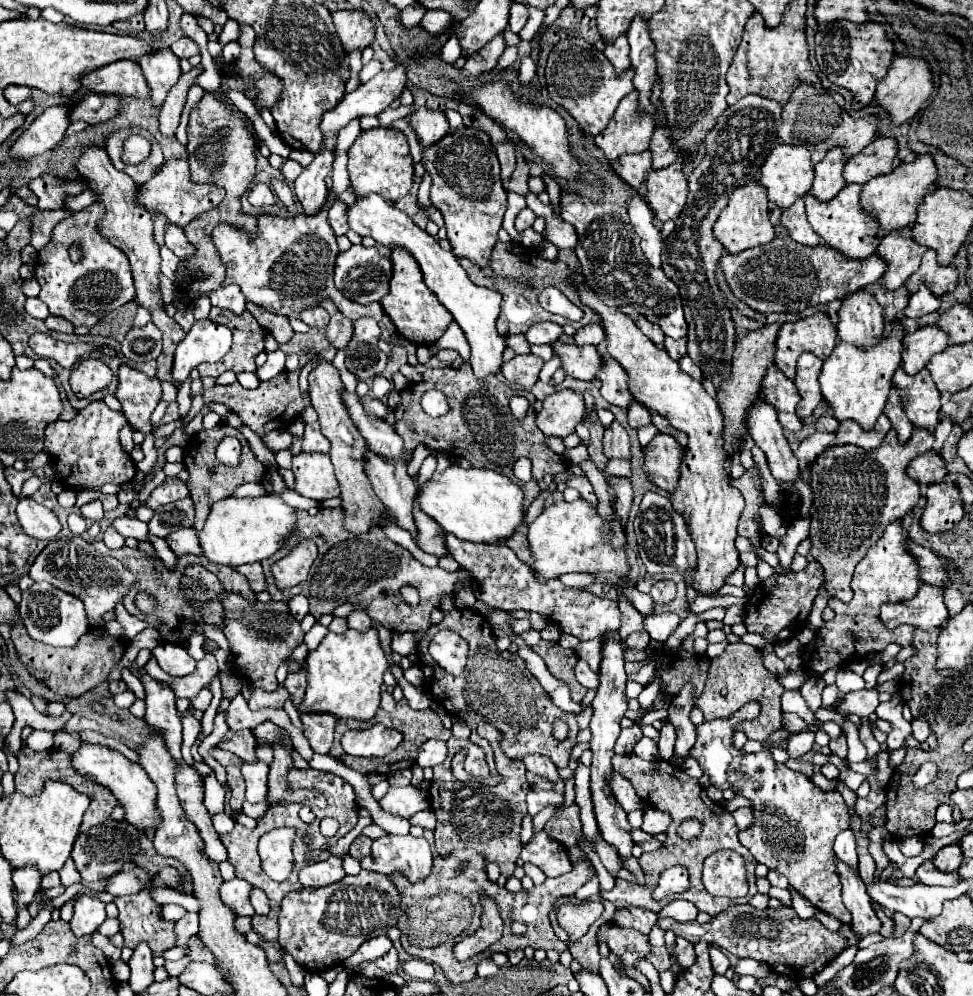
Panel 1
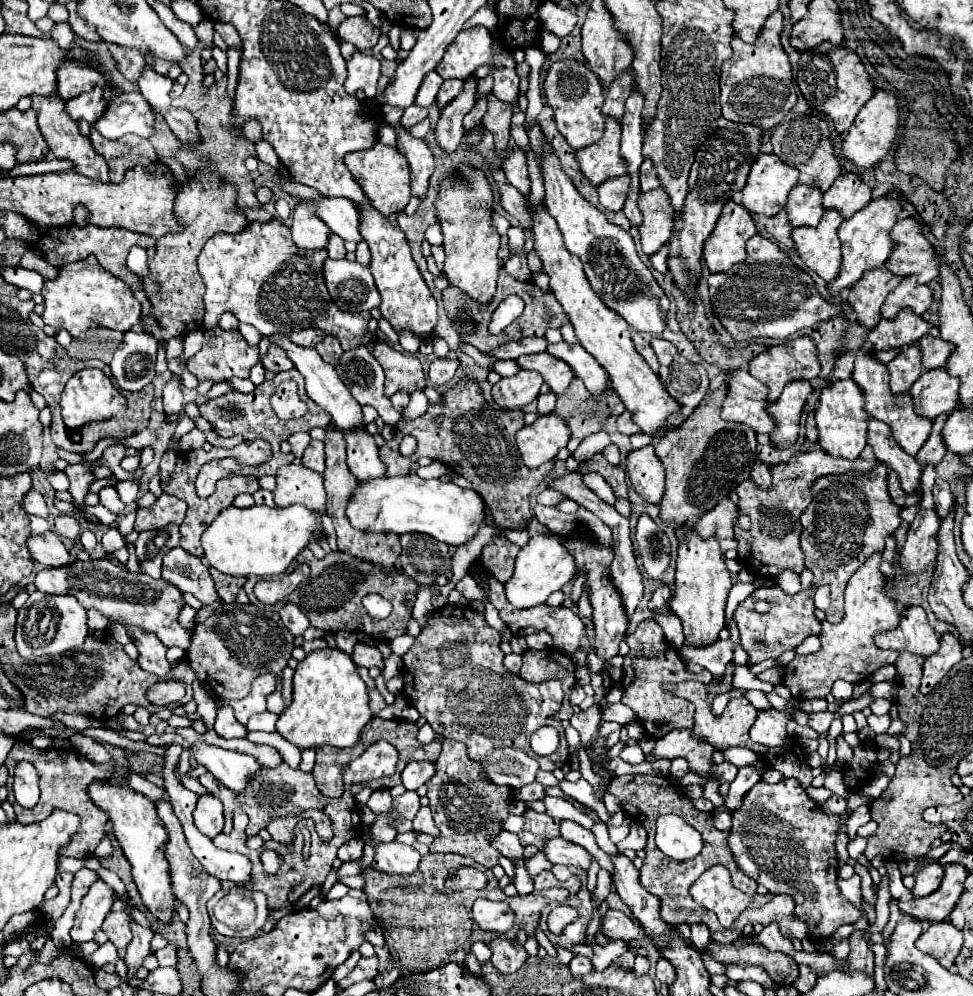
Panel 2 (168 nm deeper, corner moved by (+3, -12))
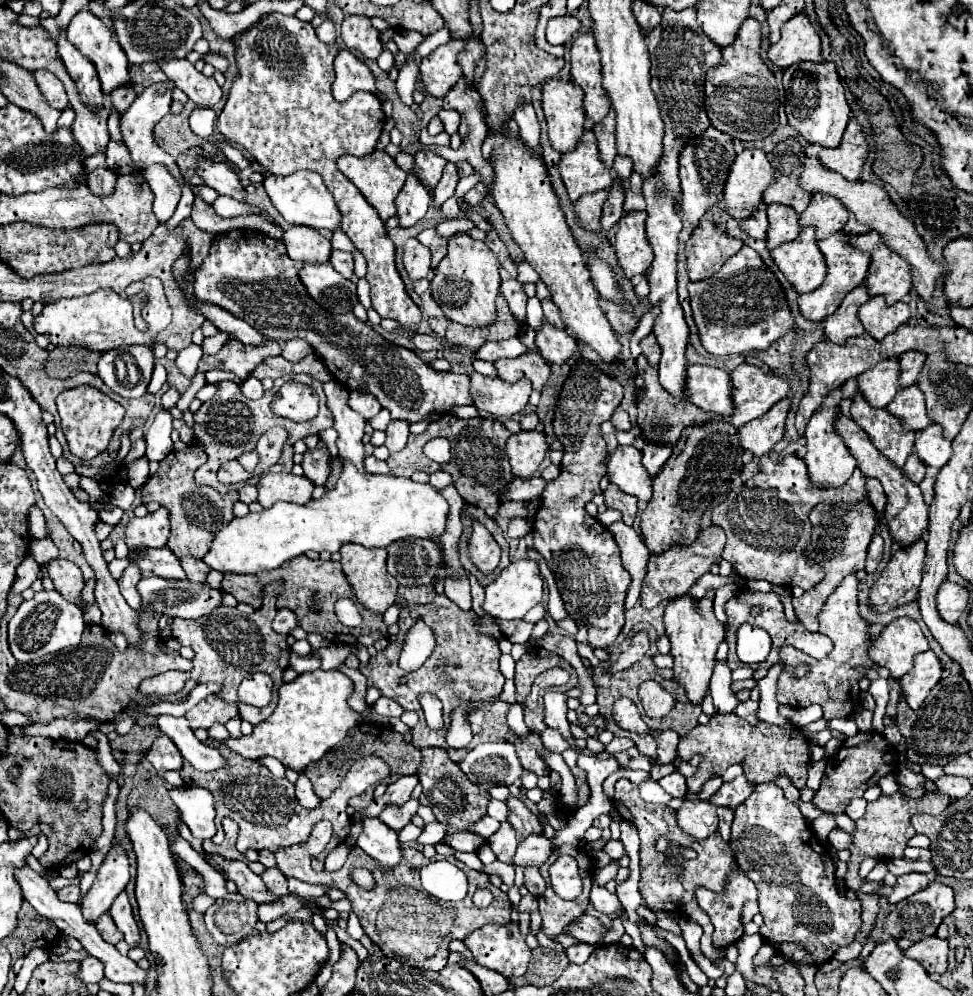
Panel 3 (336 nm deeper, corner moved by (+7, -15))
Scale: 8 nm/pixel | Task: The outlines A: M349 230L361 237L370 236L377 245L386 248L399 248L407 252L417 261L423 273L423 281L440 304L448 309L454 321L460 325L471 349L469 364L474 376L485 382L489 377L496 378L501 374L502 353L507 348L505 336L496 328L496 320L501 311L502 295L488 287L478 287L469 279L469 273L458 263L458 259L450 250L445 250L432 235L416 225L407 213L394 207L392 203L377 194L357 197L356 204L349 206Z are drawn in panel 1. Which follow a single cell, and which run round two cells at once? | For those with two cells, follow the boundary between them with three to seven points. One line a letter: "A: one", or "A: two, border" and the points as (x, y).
A: one

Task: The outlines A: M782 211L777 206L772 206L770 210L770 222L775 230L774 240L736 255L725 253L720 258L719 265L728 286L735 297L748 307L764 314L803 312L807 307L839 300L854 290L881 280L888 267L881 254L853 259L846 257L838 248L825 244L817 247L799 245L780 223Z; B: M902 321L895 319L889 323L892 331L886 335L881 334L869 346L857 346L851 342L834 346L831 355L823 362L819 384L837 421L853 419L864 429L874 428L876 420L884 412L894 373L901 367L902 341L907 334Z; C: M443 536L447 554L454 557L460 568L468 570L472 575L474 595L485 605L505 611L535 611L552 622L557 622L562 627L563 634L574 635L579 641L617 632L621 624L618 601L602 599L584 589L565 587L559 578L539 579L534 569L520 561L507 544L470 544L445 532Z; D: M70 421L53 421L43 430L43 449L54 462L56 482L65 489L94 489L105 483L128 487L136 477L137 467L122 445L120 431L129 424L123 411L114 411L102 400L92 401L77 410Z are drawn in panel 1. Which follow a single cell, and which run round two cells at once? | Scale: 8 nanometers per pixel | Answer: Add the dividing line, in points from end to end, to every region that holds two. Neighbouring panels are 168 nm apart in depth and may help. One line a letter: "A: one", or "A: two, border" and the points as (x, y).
A: one
B: one
C: one
D: one

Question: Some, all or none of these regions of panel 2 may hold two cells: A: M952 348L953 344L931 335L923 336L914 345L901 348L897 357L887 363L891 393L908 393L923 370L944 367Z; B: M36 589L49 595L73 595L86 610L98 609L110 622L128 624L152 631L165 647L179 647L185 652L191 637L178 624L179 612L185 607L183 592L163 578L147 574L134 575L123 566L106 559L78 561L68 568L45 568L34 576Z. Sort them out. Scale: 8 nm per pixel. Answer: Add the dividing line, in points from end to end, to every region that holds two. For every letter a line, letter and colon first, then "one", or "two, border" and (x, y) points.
A: two, border (915, 344), (919, 349), (920, 365), (923, 369)
B: one

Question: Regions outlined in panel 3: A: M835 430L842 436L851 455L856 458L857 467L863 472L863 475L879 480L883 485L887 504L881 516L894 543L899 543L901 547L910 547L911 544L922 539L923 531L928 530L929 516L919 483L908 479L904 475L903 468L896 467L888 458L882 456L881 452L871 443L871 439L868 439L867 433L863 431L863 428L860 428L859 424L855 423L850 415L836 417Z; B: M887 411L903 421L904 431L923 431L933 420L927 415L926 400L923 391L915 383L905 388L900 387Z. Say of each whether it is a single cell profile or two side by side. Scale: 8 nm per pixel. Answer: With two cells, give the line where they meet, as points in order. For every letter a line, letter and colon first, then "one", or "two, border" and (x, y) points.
A: one
B: one

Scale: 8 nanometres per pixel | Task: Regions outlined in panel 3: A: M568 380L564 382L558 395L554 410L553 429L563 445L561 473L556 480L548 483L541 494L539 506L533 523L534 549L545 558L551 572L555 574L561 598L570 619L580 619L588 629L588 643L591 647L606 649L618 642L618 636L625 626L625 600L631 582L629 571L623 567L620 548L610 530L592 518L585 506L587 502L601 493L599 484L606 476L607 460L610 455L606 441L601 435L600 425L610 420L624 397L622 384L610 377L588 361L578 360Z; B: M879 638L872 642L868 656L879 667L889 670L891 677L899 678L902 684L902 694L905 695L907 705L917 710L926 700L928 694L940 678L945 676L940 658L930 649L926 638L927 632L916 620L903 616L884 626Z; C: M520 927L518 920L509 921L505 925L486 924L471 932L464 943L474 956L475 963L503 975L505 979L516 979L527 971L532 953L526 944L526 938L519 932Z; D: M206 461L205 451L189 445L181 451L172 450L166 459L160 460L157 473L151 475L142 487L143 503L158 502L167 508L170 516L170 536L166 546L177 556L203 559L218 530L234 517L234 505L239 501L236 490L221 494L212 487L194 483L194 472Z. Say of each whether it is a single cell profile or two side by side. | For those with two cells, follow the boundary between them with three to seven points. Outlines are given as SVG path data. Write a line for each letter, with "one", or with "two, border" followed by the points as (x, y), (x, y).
A: one
B: two, border (930, 649), (921, 651), (913, 659), (910, 669), (900, 679)
C: one
D: one

